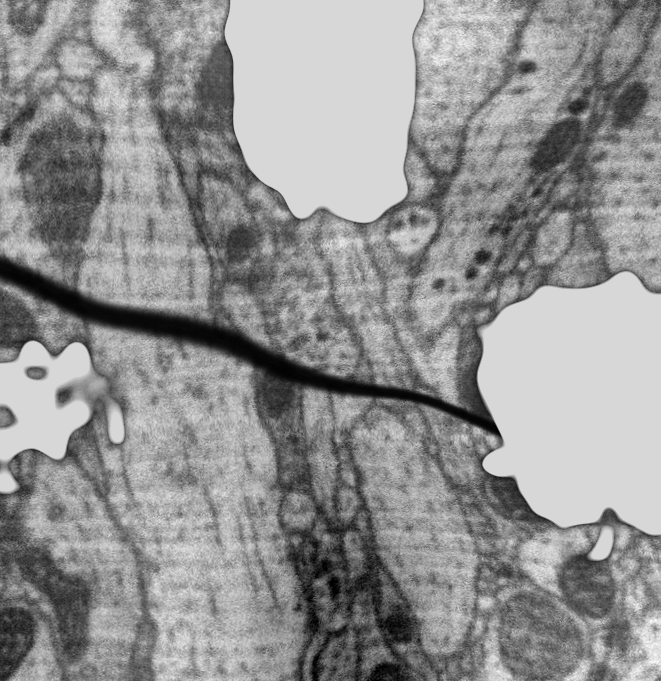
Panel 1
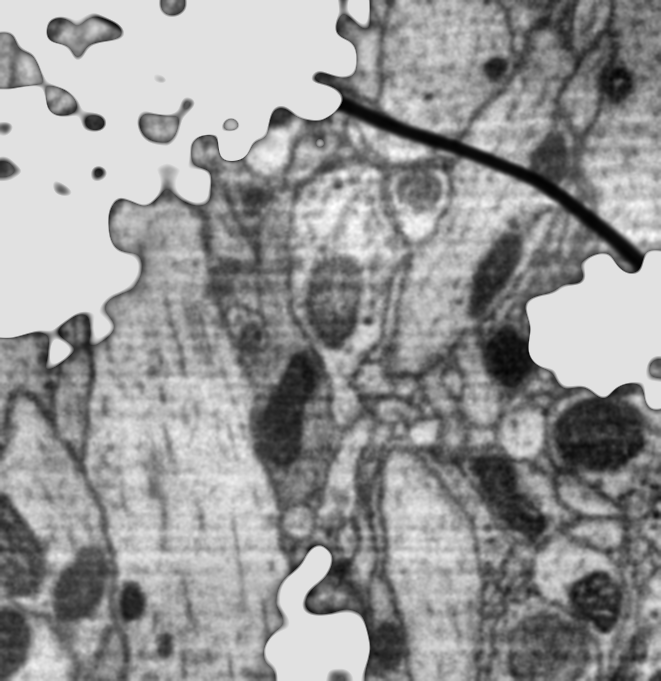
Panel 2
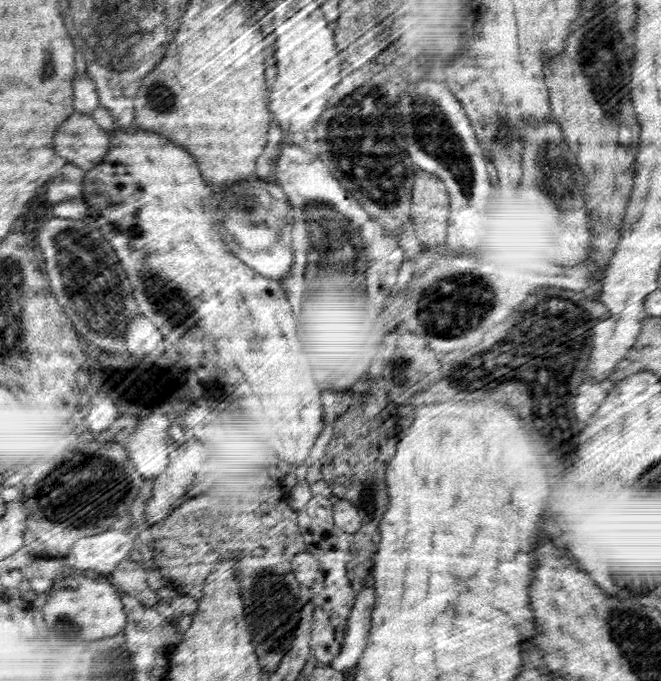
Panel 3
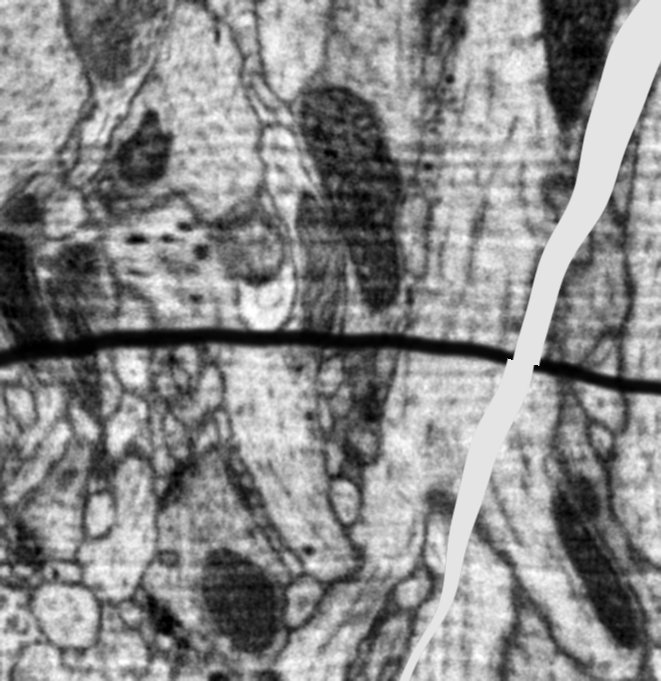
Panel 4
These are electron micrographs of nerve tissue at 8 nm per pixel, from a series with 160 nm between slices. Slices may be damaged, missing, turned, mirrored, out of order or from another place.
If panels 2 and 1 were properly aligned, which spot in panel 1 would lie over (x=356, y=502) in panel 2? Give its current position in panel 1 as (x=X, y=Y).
(x=354, y=489)

